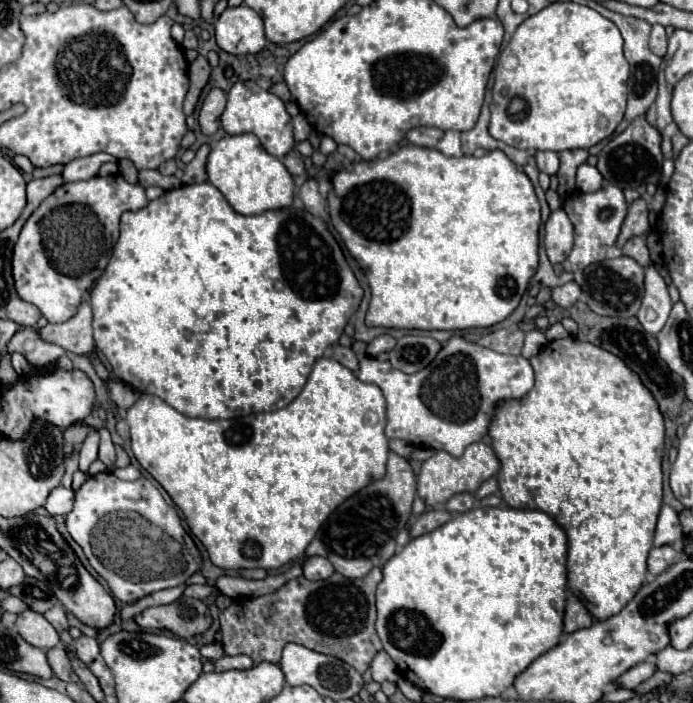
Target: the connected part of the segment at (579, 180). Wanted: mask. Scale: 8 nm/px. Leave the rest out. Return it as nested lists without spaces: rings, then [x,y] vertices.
[[[582,164],[578,168],[578,174],[576,174],[576,186],[582,190],[582,192],[596,192],[600,186],[602,186],[602,174],[598,172],[596,166],[590,166],[590,164]]]

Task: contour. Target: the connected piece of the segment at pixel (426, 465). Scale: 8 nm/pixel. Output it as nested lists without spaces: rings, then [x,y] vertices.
[[[484,442],[470,444],[460,458],[454,458],[448,452],[436,452],[432,458],[422,462],[422,470],[418,474],[418,496],[430,508],[436,508],[436,506],[446,504],[446,500],[450,500],[454,494],[462,494],[462,492],[474,494],[480,488],[480,484],[496,476],[498,470],[500,470],[500,462],[494,450],[486,446]]]

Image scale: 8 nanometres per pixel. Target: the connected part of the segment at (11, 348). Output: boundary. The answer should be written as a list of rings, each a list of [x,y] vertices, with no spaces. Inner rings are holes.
[[[22,328],[20,332],[16,332],[12,342],[8,344],[8,352],[20,352],[36,368],[54,366],[56,360],[64,354],[60,346],[40,340],[40,336],[32,328]]]

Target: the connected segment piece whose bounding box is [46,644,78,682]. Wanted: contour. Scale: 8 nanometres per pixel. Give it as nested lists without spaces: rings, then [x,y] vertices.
[[[62,644],[50,648],[50,650],[46,652],[46,656],[48,656],[48,664],[52,666],[54,674],[56,674],[60,680],[64,680],[64,682],[78,682],[78,676],[74,674],[74,670],[72,670],[72,666],[70,666],[70,660],[68,660],[68,656],[66,656],[66,648],[64,648]]]

